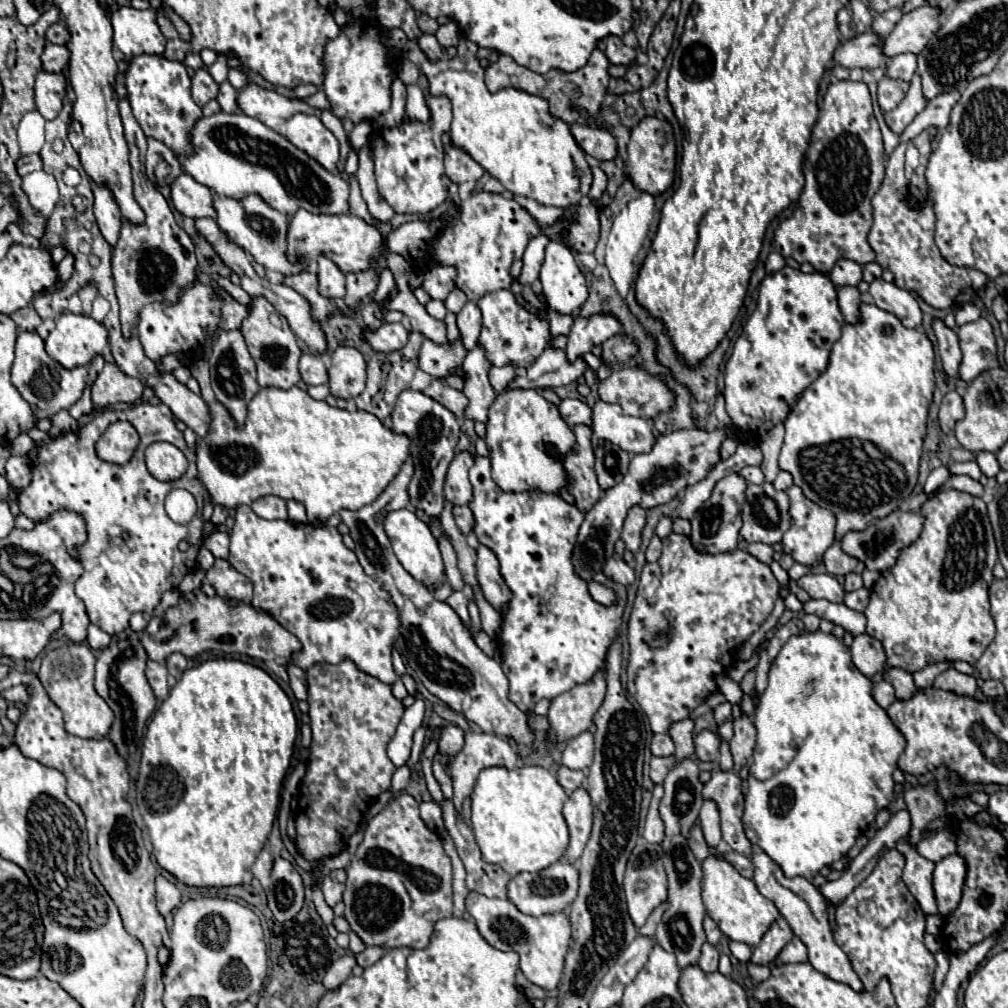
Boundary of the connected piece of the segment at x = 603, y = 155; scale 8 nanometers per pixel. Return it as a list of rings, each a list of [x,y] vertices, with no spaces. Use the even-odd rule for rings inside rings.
[[[571,125],[571,133],[577,145],[599,161],[613,161],[617,157],[617,141],[607,129],[589,125]]]

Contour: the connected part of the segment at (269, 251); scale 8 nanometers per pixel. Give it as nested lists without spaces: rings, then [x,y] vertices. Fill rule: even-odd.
[[[251,193],[243,199],[233,199],[233,197],[225,197],[219,195],[213,201],[215,207],[215,221],[219,225],[221,231],[225,231],[231,241],[235,241],[239,247],[243,247],[247,253],[251,253],[255,257],[257,263],[261,263],[263,267],[271,269],[271,271],[279,271],[283,275],[291,275],[291,273],[299,273],[303,269],[303,263],[289,263],[287,261],[287,217],[279,211],[275,211],[273,207],[269,207],[259,195]]]

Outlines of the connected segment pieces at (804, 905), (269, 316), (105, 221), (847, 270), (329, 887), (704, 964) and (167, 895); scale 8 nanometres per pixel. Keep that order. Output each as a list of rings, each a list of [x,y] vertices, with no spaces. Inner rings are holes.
[[[753,849],[749,859],[753,861],[753,867],[755,867],[753,881],[755,881],[757,889],[759,889],[759,893],[763,897],[771,899],[777,905],[777,909],[781,911],[781,915],[785,917],[785,921],[789,923],[793,933],[797,937],[801,937],[801,941],[807,945],[809,963],[813,965],[813,969],[823,973],[823,975],[827,975],[833,981],[849,985],[853,991],[861,993],[863,991],[863,983],[859,981],[857,973],[853,971],[849,957],[833,941],[833,933],[831,933],[831,927],[829,927],[829,921],[827,921],[827,905],[825,905],[825,899],[819,893],[819,889],[811,881],[807,881],[805,877],[787,879],[781,873],[781,869],[771,861],[771,857],[767,857],[767,853],[763,853],[761,849]]]
[[[255,297],[251,303],[251,315],[241,325],[243,335],[247,337],[247,345],[251,351],[251,357],[257,365],[257,383],[261,387],[279,387],[279,389],[291,389],[299,383],[299,357],[301,349],[297,347],[297,337],[291,331],[287,319],[275,311],[275,307],[263,299]]]
[[[93,185],[95,193],[95,219],[97,225],[105,237],[105,241],[115,247],[119,233],[121,233],[121,213],[119,207],[115,205],[115,199],[111,197],[109,189],[103,189],[101,185]]]
[[[839,259],[831,269],[831,281],[835,285],[857,285],[861,281],[861,267],[855,261]]]
[[[345,869],[331,871],[323,881],[323,895],[327,905],[337,905],[343,899],[345,891]]]
[[[705,943],[705,945],[703,945],[703,955],[701,955],[701,959],[699,959],[697,965],[699,965],[705,973],[717,971],[717,965],[719,965],[719,951],[717,951],[713,945]]]
[[[157,875],[157,909],[161,915],[173,911],[181,903],[181,891],[163,875]]]

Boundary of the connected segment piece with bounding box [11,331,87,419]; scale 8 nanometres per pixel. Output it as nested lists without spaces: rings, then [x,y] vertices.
[[[21,331],[17,337],[17,345],[15,345],[15,361],[13,361],[13,369],[11,369],[11,381],[19,389],[23,399],[29,401],[29,405],[33,409],[37,409],[35,417],[45,419],[49,415],[59,413],[61,409],[69,409],[81,397],[81,393],[85,389],[85,381],[87,381],[87,369],[85,367],[65,369],[63,365],[59,365],[55,359],[51,359],[47,355],[45,343],[37,333]]]

